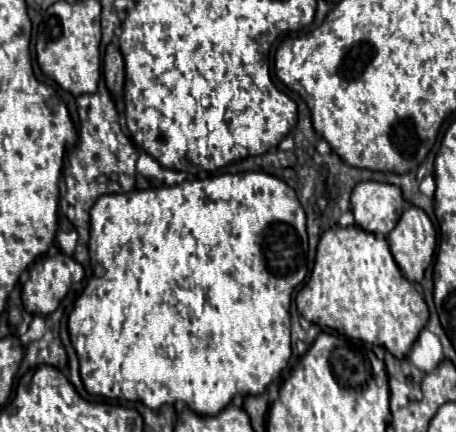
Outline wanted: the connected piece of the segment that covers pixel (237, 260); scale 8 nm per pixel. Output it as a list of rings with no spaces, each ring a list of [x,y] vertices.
[[[224,173],[218,175],[218,177],[210,177],[210,179],[192,179],[192,181],[184,181],[180,185],[172,185],[172,187],[160,187],[160,189],[144,189],[144,191],[130,191],[130,193],[114,193],[114,195],[102,195],[94,207],[90,211],[90,239],[88,242],[88,251],[90,256],[91,265],[94,267],[97,264],[104,267],[104,275],[102,277],[92,277],[88,281],[88,285],[84,287],[82,295],[76,299],[74,303],[74,309],[68,317],[68,331],[70,331],[70,339],[72,339],[72,345],[78,353],[78,359],[80,359],[80,377],[86,385],[86,389],[94,395],[102,395],[102,397],[108,397],[108,399],[126,399],[126,401],[142,401],[146,407],[150,409],[160,409],[162,405],[166,403],[176,403],[176,401],[184,401],[188,407],[192,407],[192,411],[200,411],[202,415],[216,415],[216,411],[222,411],[234,395],[260,395],[264,393],[264,389],[280,375],[280,371],[288,365],[288,359],[290,359],[290,315],[288,315],[288,309],[290,309],[290,295],[294,291],[296,285],[300,285],[306,277],[306,257],[308,257],[308,237],[306,237],[306,215],[296,199],[296,193],[278,177],[274,175],[268,175],[268,173]]]

